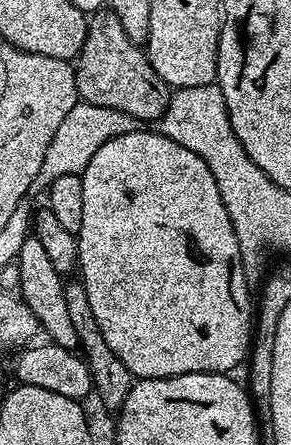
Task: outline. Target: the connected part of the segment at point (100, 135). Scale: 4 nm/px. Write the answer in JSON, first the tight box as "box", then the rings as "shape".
{"box":[40,101,137,181],"shape":[[[78,101],[66,117],[62,117],[62,125],[54,132],[50,145],[46,148],[46,157],[42,161],[40,179],[51,181],[63,175],[83,175],[86,165],[90,165],[90,157],[98,153],[106,141],[114,137],[122,137],[126,133],[137,130],[137,120],[131,119],[126,113],[118,113],[118,109],[102,109],[102,105],[90,105]]]}

